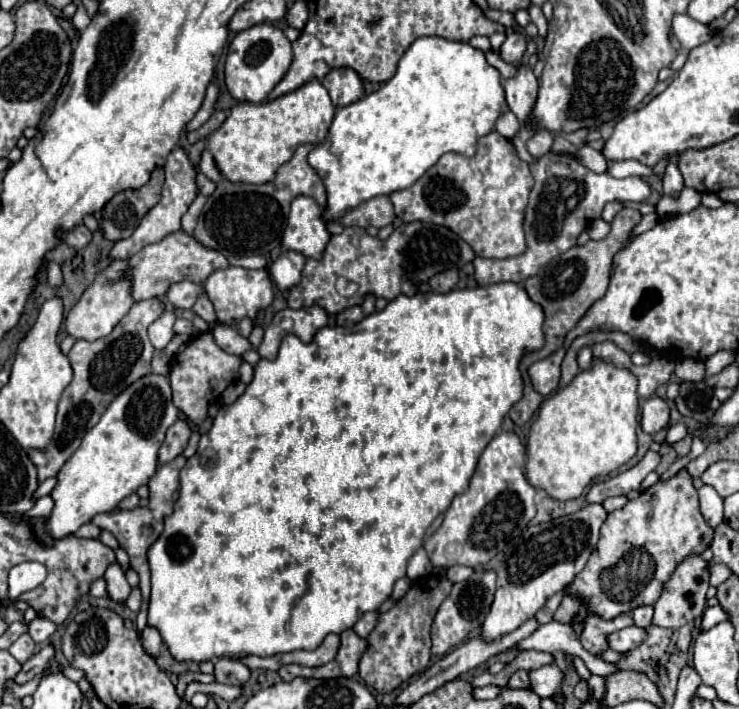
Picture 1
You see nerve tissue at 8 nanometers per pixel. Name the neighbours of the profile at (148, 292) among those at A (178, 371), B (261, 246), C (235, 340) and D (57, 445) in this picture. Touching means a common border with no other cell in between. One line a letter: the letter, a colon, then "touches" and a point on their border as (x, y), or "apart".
A: apart
B: touches (206, 247)
C: apart
D: touches (148, 299)

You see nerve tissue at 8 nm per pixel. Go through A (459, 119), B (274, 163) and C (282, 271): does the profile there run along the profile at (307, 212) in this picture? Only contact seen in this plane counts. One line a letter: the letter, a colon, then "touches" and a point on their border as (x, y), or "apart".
A: touches (321, 216)
B: apart
C: touches (296, 252)

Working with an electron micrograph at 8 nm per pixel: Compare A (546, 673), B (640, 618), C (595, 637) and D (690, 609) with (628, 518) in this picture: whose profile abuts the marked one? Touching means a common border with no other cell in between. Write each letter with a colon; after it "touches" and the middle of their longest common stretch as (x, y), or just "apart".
A: apart
B: touches (640, 606)
C: touches (606, 618)
D: touches (672, 573)

